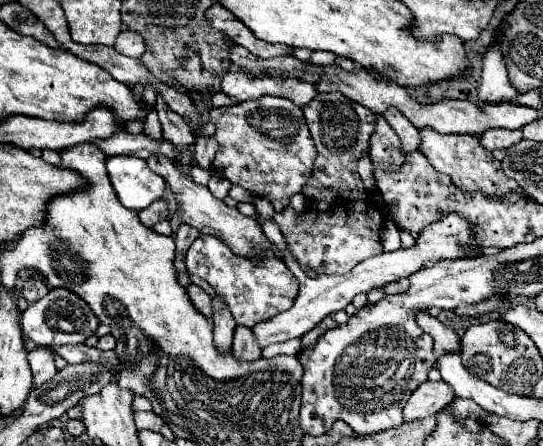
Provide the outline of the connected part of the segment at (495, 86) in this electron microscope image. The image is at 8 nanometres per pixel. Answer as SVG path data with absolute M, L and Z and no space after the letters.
M494 40L484 54L482 60L482 78L478 86L478 104L502 104L512 102L518 96L518 92L512 88L508 80L508 70L502 58L500 44Z

